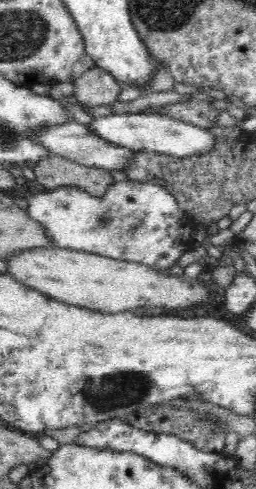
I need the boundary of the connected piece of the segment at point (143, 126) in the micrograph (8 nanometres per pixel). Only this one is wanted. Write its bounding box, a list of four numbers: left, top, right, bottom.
[87,114,215,157]

